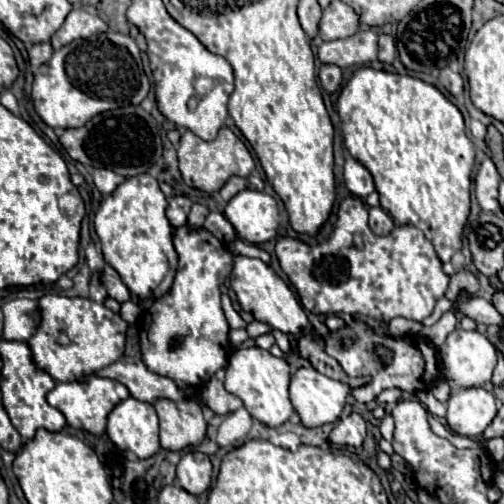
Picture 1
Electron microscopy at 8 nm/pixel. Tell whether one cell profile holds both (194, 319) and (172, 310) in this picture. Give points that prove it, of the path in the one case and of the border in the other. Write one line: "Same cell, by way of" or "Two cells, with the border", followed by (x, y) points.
Same cell, by way of (182, 323), (171, 316)

